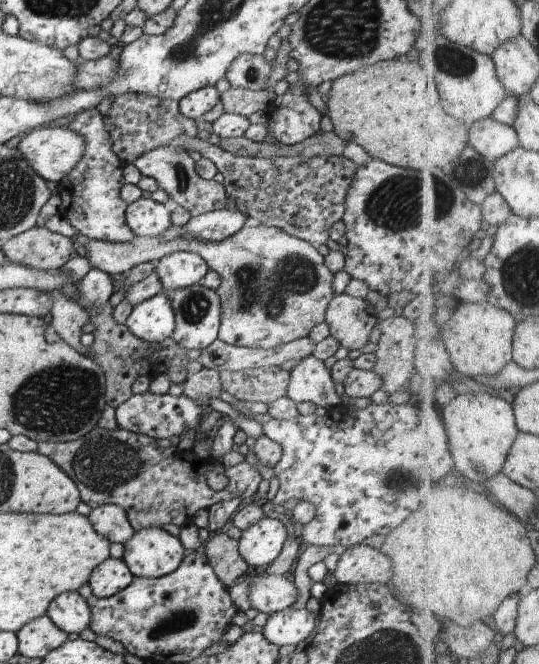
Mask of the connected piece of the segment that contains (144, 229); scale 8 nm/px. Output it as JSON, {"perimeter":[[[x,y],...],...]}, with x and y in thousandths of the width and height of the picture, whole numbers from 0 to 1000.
{"perimeter":[[[260,297],[236,310],[232,331],[249,352],[288,357],[319,339],[315,312],[286,303],[282,297]]]}

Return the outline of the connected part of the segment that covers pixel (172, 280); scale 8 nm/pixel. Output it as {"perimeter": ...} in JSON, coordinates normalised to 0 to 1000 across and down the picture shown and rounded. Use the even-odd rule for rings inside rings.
{"perimeter":[[[327,378],[288,398],[289,416],[312,438],[371,428],[390,407],[375,386],[349,378]]]}

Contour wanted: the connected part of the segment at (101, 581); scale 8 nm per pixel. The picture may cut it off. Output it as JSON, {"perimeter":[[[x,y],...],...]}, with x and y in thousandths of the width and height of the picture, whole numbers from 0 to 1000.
{"perimeter":[[[204,837],[171,860],[163,880],[180,899],[202,899],[230,889],[247,873],[237,851],[226,842]]]}

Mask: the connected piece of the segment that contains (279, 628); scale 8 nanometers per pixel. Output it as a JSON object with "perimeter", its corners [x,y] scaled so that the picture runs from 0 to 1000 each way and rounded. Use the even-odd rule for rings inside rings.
{"perimeter":[[[545,914],[505,923],[488,943],[488,956],[497,967],[516,971],[518,974],[529,970],[544,970],[553,976],[562,976],[568,968],[568,961],[579,955],[586,940],[586,926],[566,916],[549,919]]]}

